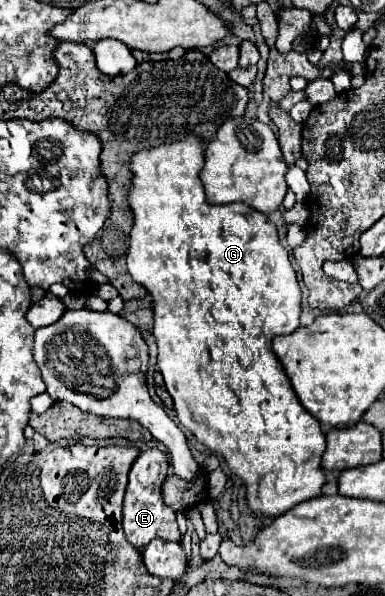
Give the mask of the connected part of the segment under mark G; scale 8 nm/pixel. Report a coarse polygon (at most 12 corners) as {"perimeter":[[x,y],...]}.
{"perimeter":[[207,143],[131,157],[127,269],[177,419],[255,513],[321,495],[271,339],[277,227],[205,201]]}

